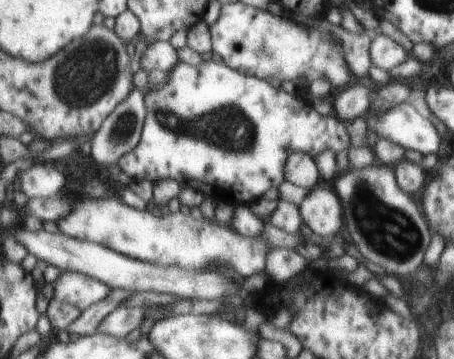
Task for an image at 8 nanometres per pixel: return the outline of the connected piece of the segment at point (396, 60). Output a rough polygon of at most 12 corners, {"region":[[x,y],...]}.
{"region":[[379,32],[369,43],[369,62],[389,72],[404,60],[400,44]]}

